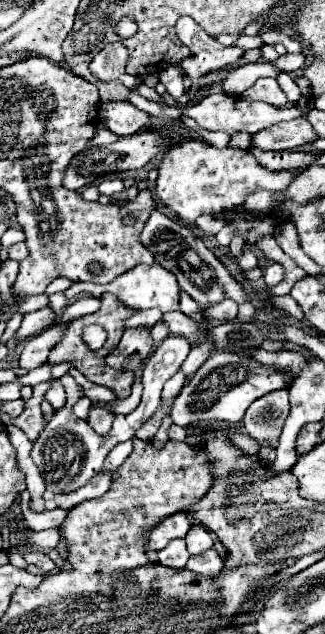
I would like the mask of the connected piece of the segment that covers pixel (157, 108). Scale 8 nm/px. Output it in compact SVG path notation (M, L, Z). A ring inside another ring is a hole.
M131 91L127 97L129 103L133 103L135 107L139 107L141 111L153 115L153 117L171 117L171 119L181 119L181 107L171 107L171 105L163 105L163 103L151 103L145 97L141 97L139 93Z

